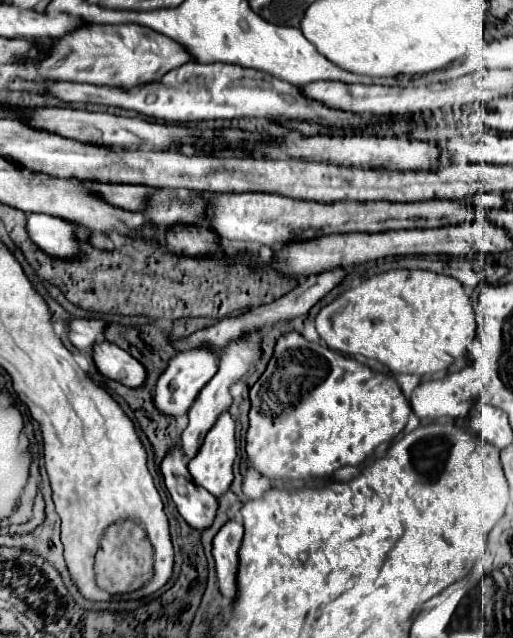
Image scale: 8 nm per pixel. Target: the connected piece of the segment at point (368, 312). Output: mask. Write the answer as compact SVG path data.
M392 269L366 279L362 285L342 293L330 305L322 307L316 315L315 326L322 341L334 351L364 355L388 365L392 373L410 373L424 379L448 373L454 359L468 351L466 347L474 339L476 331L472 301L464 293L462 285L454 277L422 269Z

